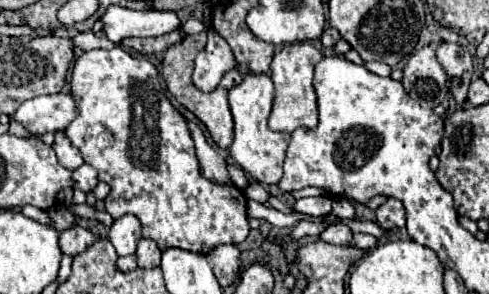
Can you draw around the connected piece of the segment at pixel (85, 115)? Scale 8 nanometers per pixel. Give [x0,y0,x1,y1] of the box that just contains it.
[64,47,248,253]

